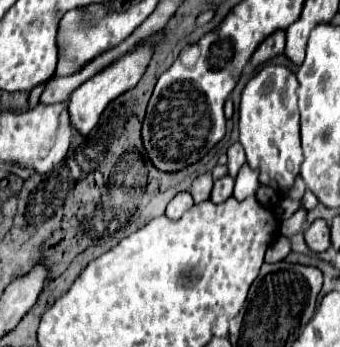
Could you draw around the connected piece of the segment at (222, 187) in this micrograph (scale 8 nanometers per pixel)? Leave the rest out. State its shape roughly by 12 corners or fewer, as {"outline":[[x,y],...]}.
{"outline":[[224,176],[214,182],[212,202],[224,202],[232,196],[234,180]]}

